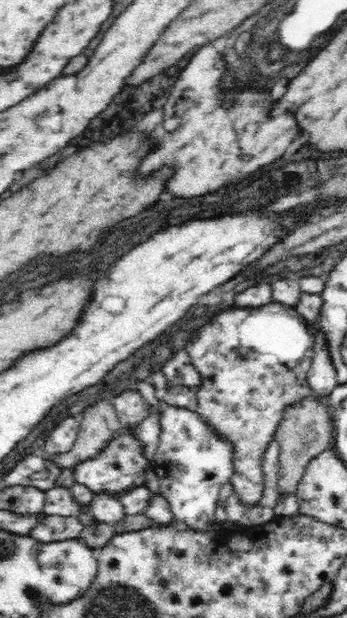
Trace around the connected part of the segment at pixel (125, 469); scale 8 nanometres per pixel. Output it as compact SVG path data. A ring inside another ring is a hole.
M123 431L116 435L94 459L79 463L74 467L75 481L86 485L95 493L108 493L120 497L146 483L146 471L154 468L152 455L147 455L147 447L139 435Z

